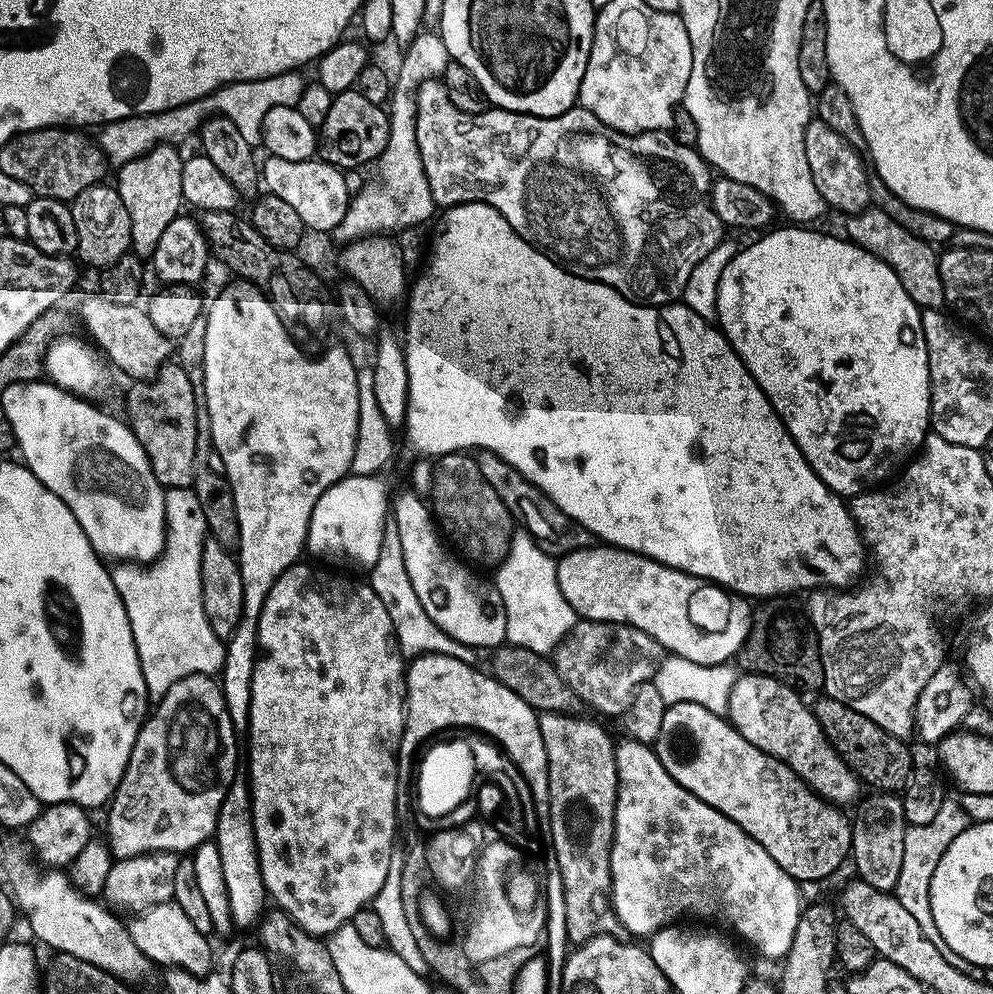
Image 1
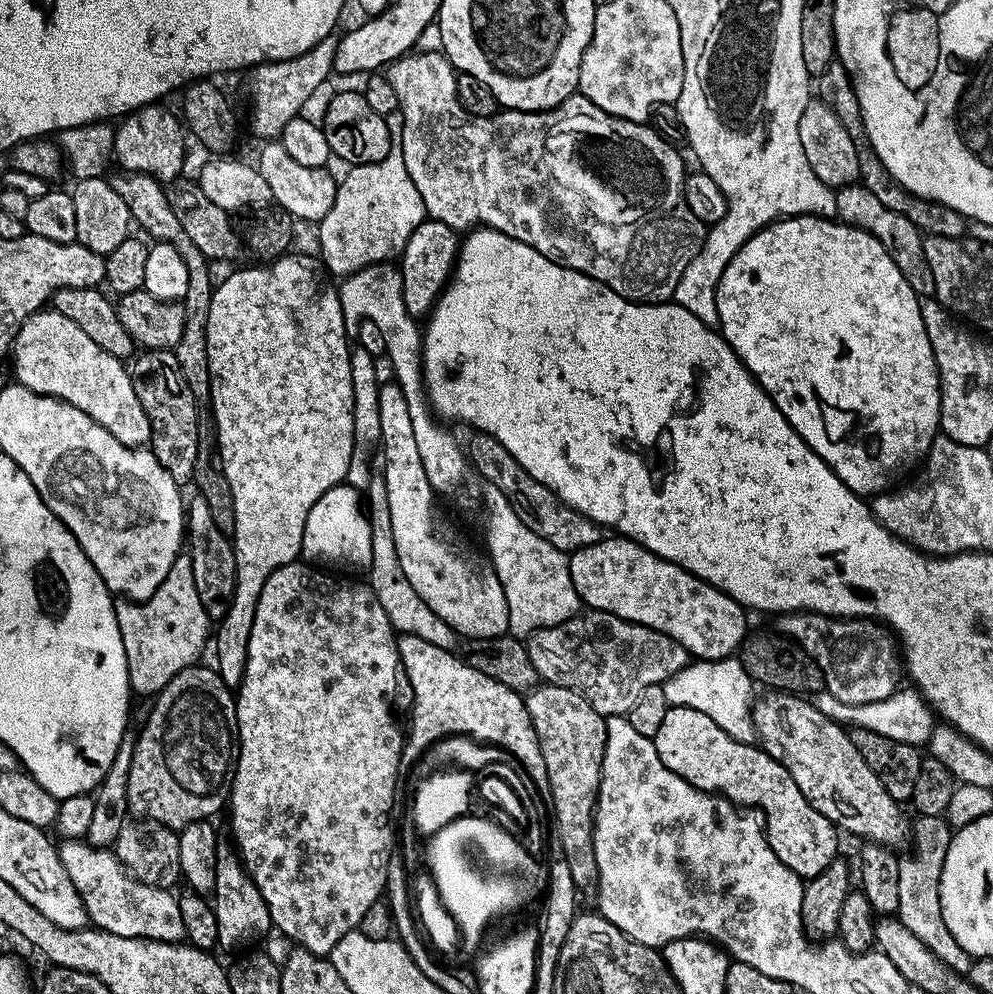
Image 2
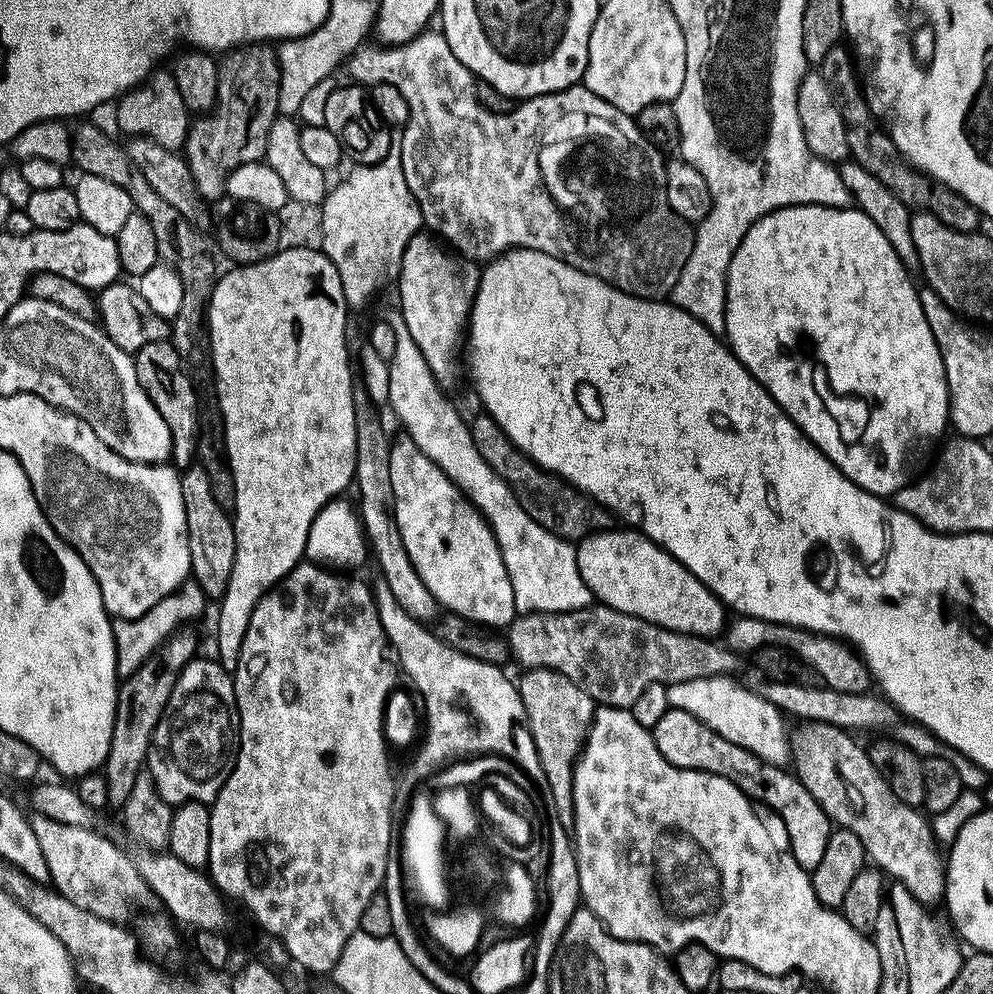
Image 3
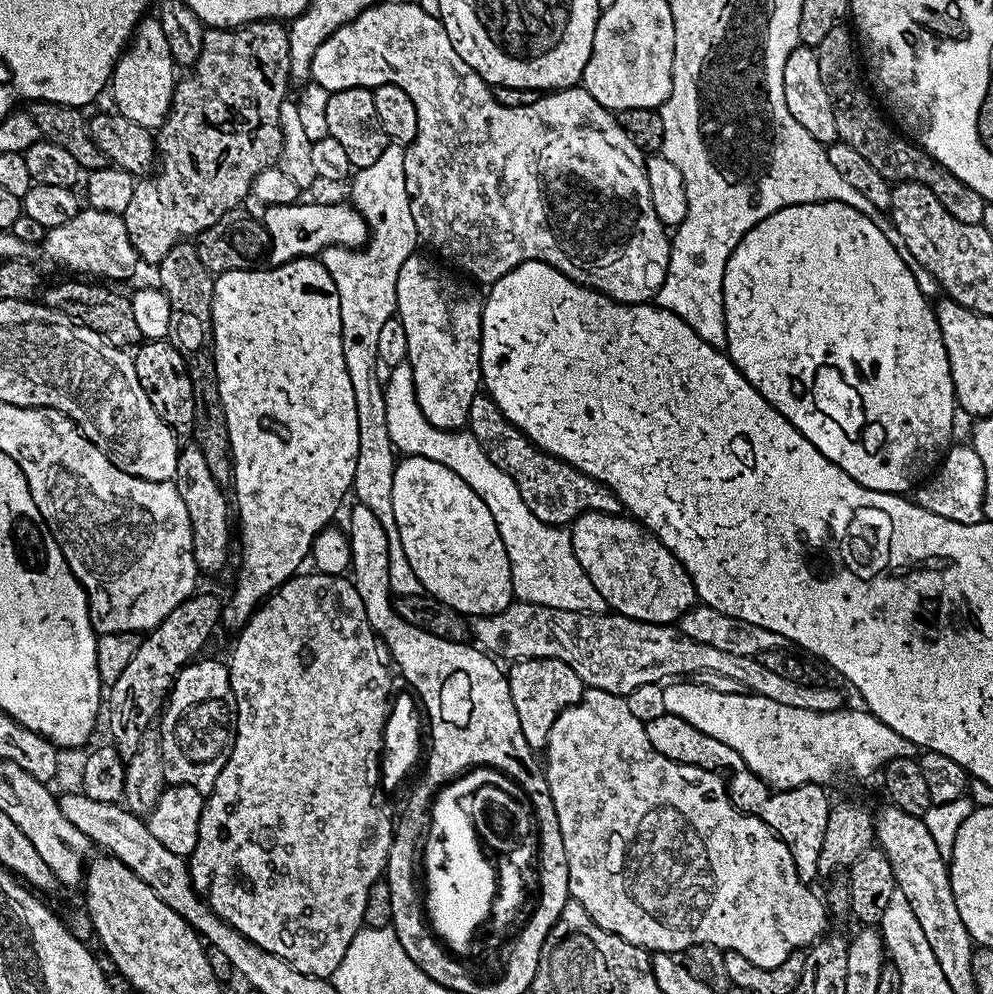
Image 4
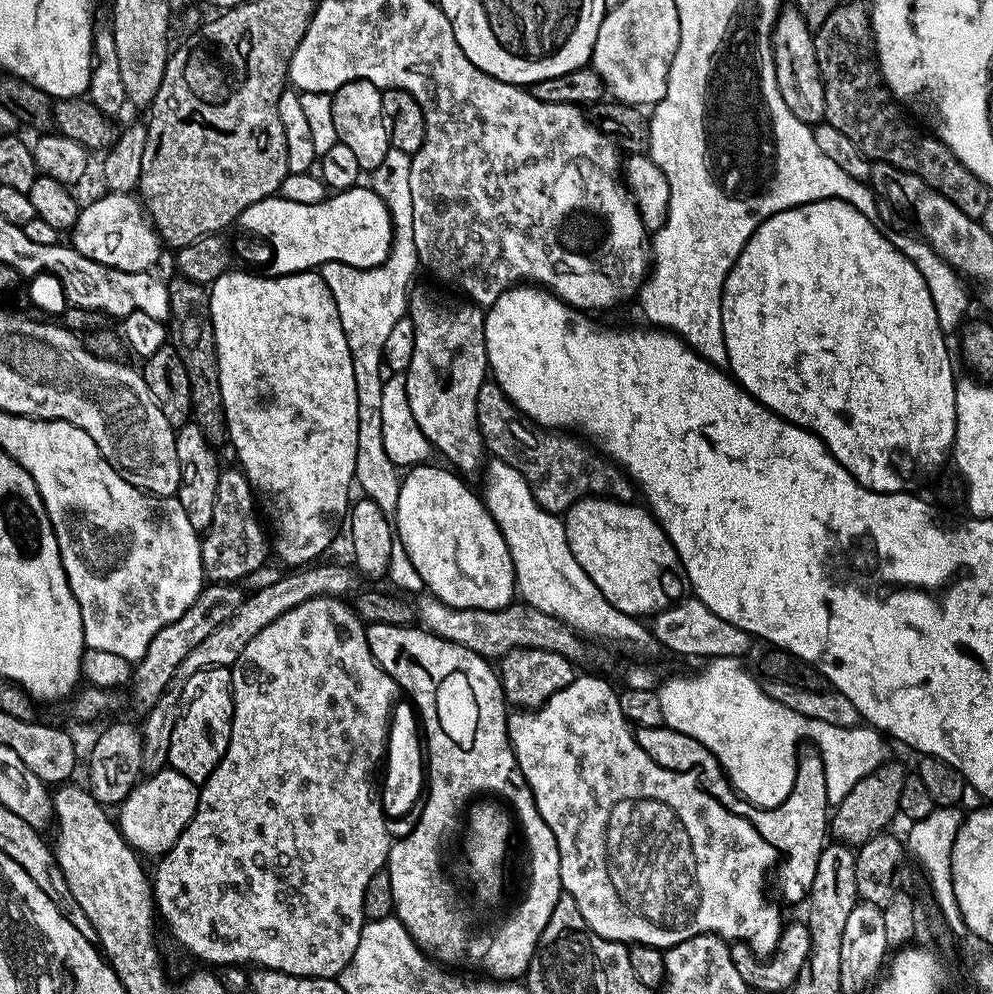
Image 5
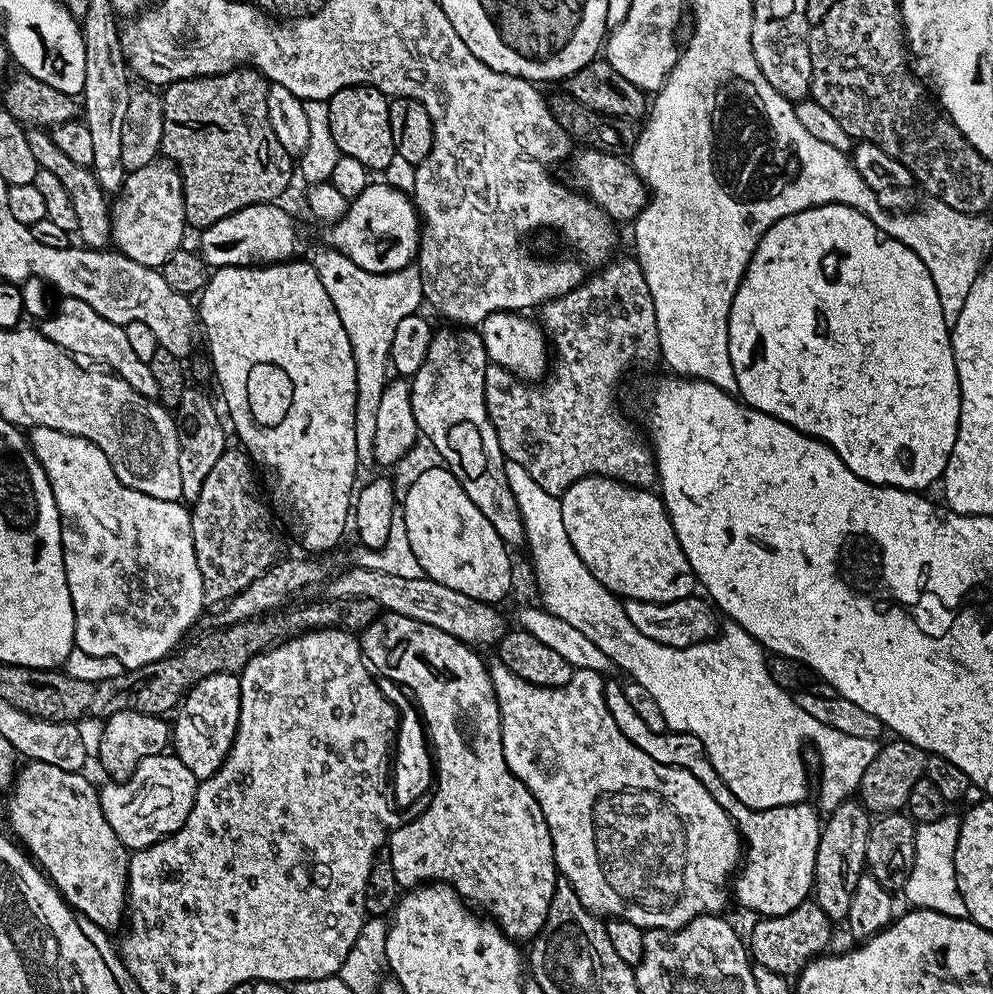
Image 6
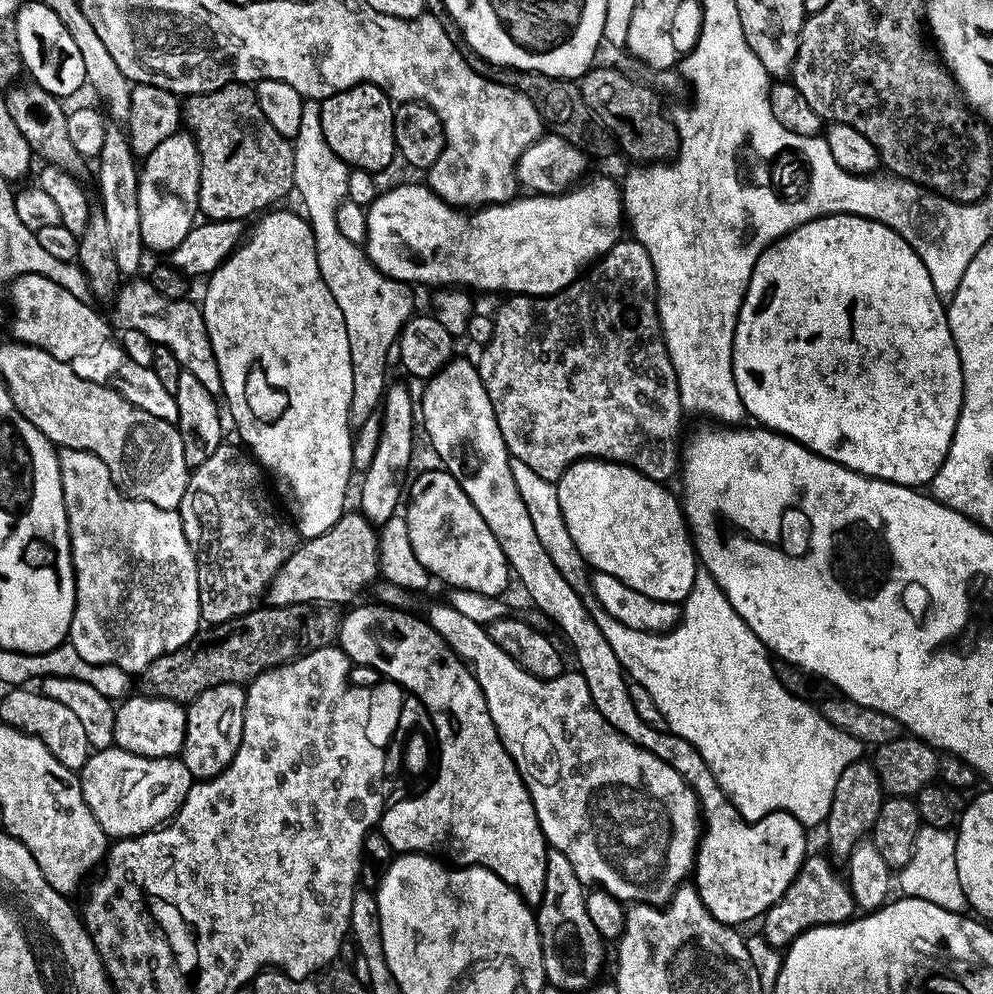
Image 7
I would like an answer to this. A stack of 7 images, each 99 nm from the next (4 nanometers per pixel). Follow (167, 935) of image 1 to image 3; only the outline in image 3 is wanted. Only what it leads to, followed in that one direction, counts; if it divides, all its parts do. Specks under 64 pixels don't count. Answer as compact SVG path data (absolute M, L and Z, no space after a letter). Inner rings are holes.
M33 815L30 823L38 846L42 846L42 858L46 858L48 880L51 887L62 894L74 906L98 914L98 918L113 922L123 921L124 907L149 899L148 883L136 869L135 861L127 856L112 840L91 827L79 828L54 822L54 818Z

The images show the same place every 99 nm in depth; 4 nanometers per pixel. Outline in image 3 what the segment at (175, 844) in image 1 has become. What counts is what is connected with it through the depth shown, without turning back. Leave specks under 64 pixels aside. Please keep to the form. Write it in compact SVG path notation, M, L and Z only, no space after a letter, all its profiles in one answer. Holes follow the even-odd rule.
M197 658L190 661L182 670L170 694L170 702L166 702L166 710L154 730L152 744L148 748L146 772L154 782L156 793L173 806L186 804L189 800L211 805L222 790L224 779L236 765L236 749L239 746L240 715L236 709L236 691L232 685L232 676L215 659Z

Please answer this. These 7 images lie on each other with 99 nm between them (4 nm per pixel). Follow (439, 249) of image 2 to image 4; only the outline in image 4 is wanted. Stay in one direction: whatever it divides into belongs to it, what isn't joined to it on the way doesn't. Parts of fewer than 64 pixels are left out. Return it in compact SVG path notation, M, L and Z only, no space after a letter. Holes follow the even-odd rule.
M420 255L406 258L402 270L398 270L396 316L406 329L406 362L414 374L418 406L426 422L454 432L467 425L470 402L482 388L480 343L484 302L467 279L449 270L439 259Z

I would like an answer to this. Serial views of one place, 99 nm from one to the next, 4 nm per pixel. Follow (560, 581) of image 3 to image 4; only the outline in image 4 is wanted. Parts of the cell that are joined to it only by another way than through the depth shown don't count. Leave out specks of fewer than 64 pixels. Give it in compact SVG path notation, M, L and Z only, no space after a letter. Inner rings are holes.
M407 362L393 368L377 363L376 376L386 382L383 385L386 430L390 430L390 442L397 453L430 458L430 462L442 462L442 466L446 466L446 470L454 470L454 474L458 474L458 478L462 478L462 482L466 482L466 486L470 486L470 490L474 490L474 494L486 502L486 510L494 514L498 534L502 534L502 542L510 558L513 597L562 610L607 613L607 602L602 594L598 594L598 590L594 590L594 582L586 578L586 570L582 570L574 554L571 531L567 527L547 524L534 518L534 514L530 514L530 506L522 502L522 494L518 494L514 478L498 470L498 466L486 458L482 446L478 446L471 432L447 432L426 422L414 394L414 374Z

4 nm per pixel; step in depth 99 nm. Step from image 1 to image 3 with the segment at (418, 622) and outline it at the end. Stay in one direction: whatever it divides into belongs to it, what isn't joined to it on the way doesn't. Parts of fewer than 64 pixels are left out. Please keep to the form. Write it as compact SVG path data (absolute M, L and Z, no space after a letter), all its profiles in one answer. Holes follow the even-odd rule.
M362 386L352 389L354 398L354 422L356 423L356 475L354 483L358 486L358 515L374 564L380 567L379 575L390 588L394 602L402 606L406 614L410 614L421 622L435 621L438 616L438 605L434 594L426 590L426 582L418 578L410 558L406 554L406 546L402 546L402 534L398 530L396 513L394 512L394 486L390 486L390 450L392 440L380 421L377 409L372 399ZM376 411L376 412L375 412Z

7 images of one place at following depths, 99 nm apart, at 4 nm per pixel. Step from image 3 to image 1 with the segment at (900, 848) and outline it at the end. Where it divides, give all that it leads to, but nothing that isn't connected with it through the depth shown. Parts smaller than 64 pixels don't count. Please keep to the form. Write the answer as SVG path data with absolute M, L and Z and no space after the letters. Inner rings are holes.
M753 672L740 674L730 690L726 716L750 746L758 746L758 750L790 766L790 770L823 800L837 806L855 805L862 796L860 777L826 738L815 711L809 705L807 708L800 696L803 695L797 689L780 680Z

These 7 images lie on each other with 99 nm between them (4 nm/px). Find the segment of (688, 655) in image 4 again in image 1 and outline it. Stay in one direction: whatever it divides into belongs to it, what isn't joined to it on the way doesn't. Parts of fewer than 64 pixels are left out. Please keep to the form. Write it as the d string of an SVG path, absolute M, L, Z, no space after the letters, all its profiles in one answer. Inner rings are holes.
M577 619L554 653L558 674L574 690L581 705L593 708L601 717L623 717L640 684L653 679L660 666L662 649L657 640L629 624Z

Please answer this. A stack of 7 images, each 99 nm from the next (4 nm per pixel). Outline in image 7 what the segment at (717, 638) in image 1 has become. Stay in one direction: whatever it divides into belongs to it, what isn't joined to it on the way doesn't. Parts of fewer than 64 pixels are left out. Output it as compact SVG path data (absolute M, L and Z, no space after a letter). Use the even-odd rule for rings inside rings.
M580 460L576 464L571 464L560 475L560 479L555 481L555 486L558 494L558 506L562 510L562 518L566 522L566 530L570 530L570 538L574 538L574 546L578 546L580 556L589 569L605 572L606 574L614 574L614 578L618 578L618 582L626 582L626 586L630 586L630 590L638 590L638 594L646 594L646 598L658 598L658 602L680 604L688 597L696 581L698 557L692 542L692 533L688 530L688 521L684 518L684 509L681 501L677 497L675 500L664 489L667 487L661 481L646 478L646 474L642 474L625 464L615 464L613 460Z

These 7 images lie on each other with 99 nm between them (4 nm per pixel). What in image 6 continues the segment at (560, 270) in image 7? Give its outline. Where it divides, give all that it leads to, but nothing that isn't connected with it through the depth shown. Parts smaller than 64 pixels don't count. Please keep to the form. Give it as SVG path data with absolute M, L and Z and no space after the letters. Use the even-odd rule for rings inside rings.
M369 182L366 190L351 200L344 217L327 229L329 245L367 272L397 272L409 267L418 256L422 221L409 193L404 192Z

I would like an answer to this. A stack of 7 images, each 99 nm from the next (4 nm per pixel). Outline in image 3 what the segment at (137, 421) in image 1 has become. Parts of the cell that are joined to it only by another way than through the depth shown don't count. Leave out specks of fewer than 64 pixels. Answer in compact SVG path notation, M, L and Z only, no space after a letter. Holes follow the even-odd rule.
M168 340L150 342L134 354L136 373L142 390L154 402L158 414L162 414L167 429L170 430L172 443L171 463L177 469L193 467L196 454L196 389L192 387L192 379L181 361L178 350Z

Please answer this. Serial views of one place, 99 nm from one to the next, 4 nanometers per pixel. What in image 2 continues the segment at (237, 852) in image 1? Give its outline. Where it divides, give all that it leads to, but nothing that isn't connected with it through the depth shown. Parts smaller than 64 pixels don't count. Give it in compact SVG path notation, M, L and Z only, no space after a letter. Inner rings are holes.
M231 843L216 845L216 877L210 893L210 903L214 918L218 918L218 945L234 954L251 949L274 925L270 918L270 910L266 906L266 898L258 890L258 886L248 877L248 871Z

